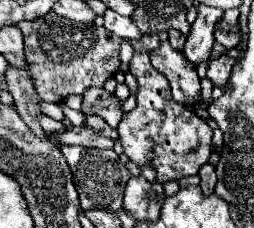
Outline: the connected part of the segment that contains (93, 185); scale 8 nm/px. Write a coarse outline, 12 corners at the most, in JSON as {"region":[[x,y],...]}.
{"region":[[63,146],[81,210],[117,212],[131,172],[115,150]]}

